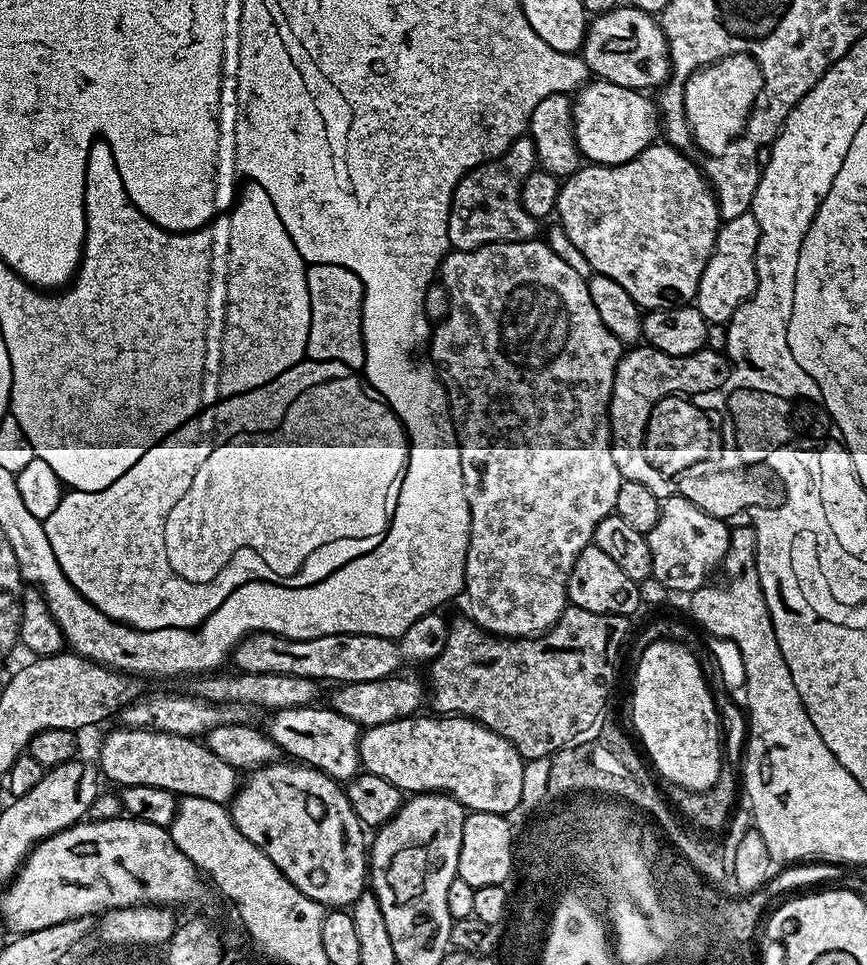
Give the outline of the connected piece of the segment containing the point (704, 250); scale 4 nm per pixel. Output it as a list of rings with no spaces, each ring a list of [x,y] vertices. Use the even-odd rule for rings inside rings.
[[[653,142],[641,156],[630,162],[621,164],[585,163],[573,176],[569,176],[560,184],[560,193],[557,195],[554,212],[557,217],[560,215],[560,224],[564,227],[565,238],[580,251],[581,258],[592,267],[591,271],[595,275],[614,278],[614,282],[618,282],[618,286],[622,286],[622,290],[626,290],[626,294],[630,294],[630,298],[634,298],[634,302],[641,310],[691,305],[695,301],[702,272],[715,250],[716,233],[722,228],[720,211],[716,205],[716,194],[712,191],[708,179],[701,172],[699,163],[695,159],[691,160],[692,158],[691,155],[680,152],[667,142]]]

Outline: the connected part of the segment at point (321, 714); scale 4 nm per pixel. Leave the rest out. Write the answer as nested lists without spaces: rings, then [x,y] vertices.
[[[330,706],[307,708],[281,708],[271,713],[272,721],[266,725],[268,737],[280,747],[281,753],[293,761],[325,772],[337,782],[352,780],[361,771],[359,724],[338,714]]]

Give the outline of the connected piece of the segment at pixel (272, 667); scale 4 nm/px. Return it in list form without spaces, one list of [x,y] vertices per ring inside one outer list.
[[[439,611],[427,612],[406,634],[398,637],[374,634],[326,634],[322,638],[291,640],[273,632],[254,632],[244,637],[234,649],[234,661],[240,672],[250,674],[286,674],[298,678],[310,678],[317,682],[333,680],[333,685],[354,682],[374,682],[395,676],[407,664],[427,666],[446,650],[449,617]]]

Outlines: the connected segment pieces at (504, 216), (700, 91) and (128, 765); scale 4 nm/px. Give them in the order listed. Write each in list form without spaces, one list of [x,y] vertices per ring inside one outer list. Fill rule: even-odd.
[[[525,134],[514,141],[497,160],[487,160],[458,182],[448,211],[448,243],[465,252],[481,244],[505,244],[537,239],[538,220],[522,206],[523,180],[538,168],[535,142]]]
[[[730,55],[719,62],[700,68],[686,82],[683,108],[688,128],[692,132],[695,147],[703,155],[723,156],[730,144],[745,131],[751,113],[757,107],[764,91],[764,75],[755,59],[750,55]]]
[[[117,726],[100,744],[98,768],[105,781],[113,780],[114,783],[118,784],[117,786],[125,788],[134,786],[160,787],[180,798],[197,796],[222,805],[227,805],[231,801],[232,797],[236,795],[238,787],[237,769],[232,768],[226,762],[222,762],[222,758],[218,758],[218,754],[210,751],[207,743],[190,736],[155,732],[153,728]]]

